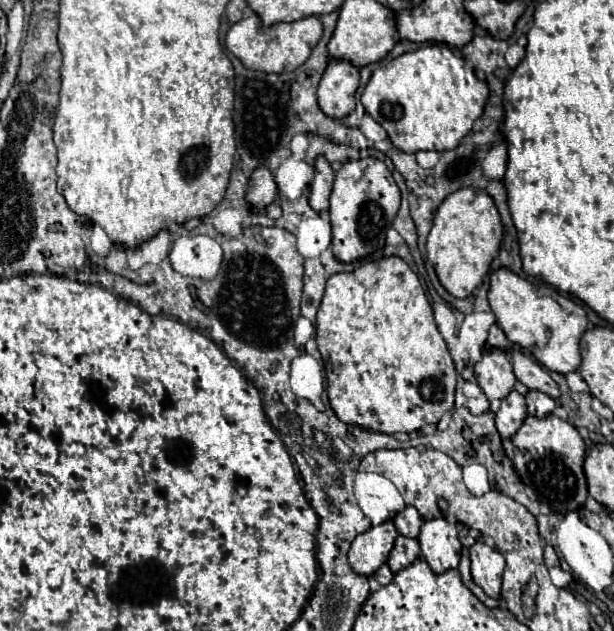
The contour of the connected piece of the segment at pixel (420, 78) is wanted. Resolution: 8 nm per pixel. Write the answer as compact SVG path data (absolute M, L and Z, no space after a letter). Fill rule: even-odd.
M432 43L418 47L416 51L404 53L392 59L388 65L378 67L368 85L362 91L362 105L366 113L380 123L396 149L404 153L416 151L448 151L454 149L464 135L470 133L474 121L482 115L488 101L488 87L474 75L474 69L462 57L456 57L448 45Z

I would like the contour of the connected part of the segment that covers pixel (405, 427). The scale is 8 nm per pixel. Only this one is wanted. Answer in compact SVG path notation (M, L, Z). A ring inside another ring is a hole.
M396 257L366 261L352 273L332 275L316 317L316 345L324 361L328 399L336 417L366 431L398 435L436 425L454 409L458 373L434 323L434 311L416 273Z

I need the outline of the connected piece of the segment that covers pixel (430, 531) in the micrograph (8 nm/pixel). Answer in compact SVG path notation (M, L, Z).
M440 517L424 521L418 541L422 547L422 557L434 573L444 573L458 567L462 545L458 539L458 529L446 519Z

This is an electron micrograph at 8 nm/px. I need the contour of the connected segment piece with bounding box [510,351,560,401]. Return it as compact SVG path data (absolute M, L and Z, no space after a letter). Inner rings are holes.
M512 351L510 359L514 363L514 373L516 373L518 381L522 381L528 389L542 391L542 393L550 395L554 401L560 401L558 385L554 383L550 373L546 369L542 369L530 355L522 355L520 351Z

